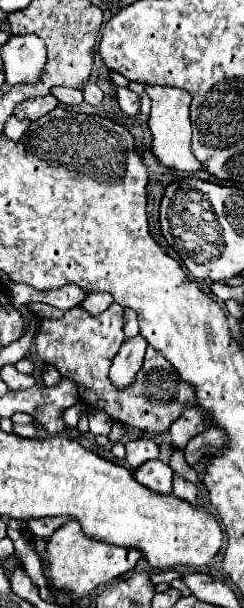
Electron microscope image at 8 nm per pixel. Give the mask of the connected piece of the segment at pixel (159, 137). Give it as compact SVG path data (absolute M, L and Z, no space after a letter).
M146 86L146 94L152 100L152 110L148 116L148 128L152 132L152 154L162 166L178 172L198 172L202 163L190 152L190 100L192 96L182 88L172 86Z

